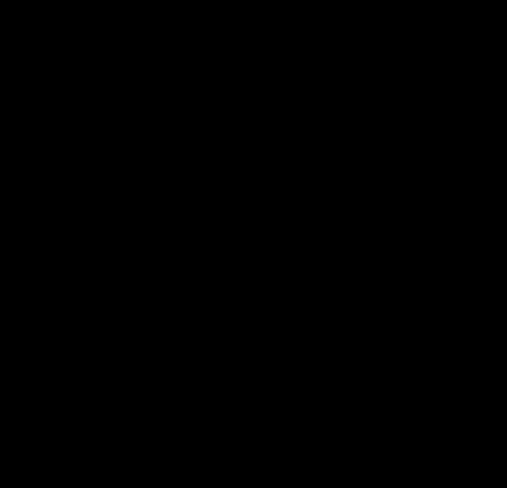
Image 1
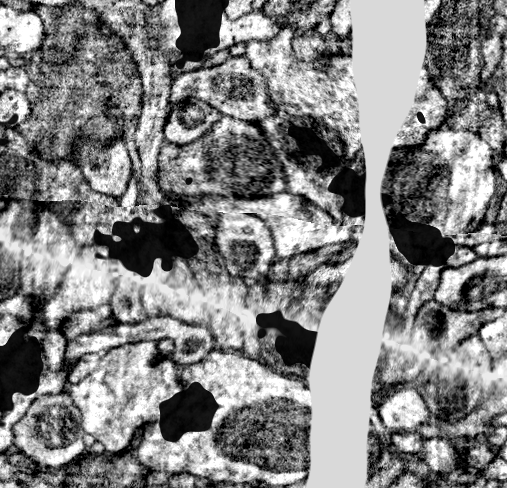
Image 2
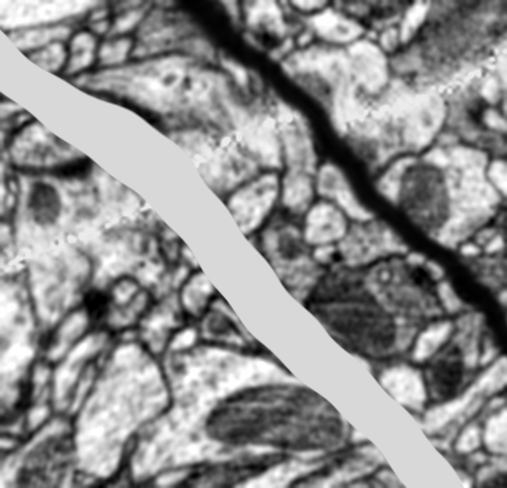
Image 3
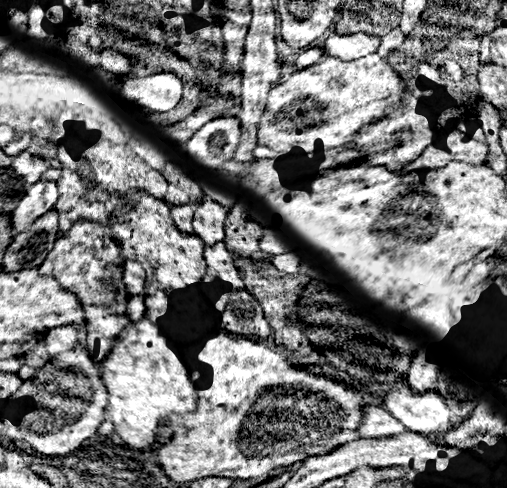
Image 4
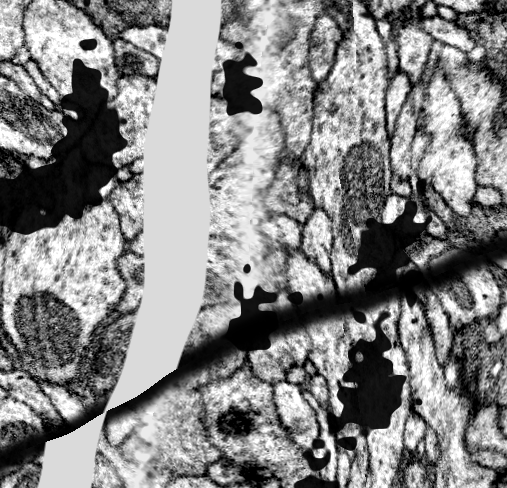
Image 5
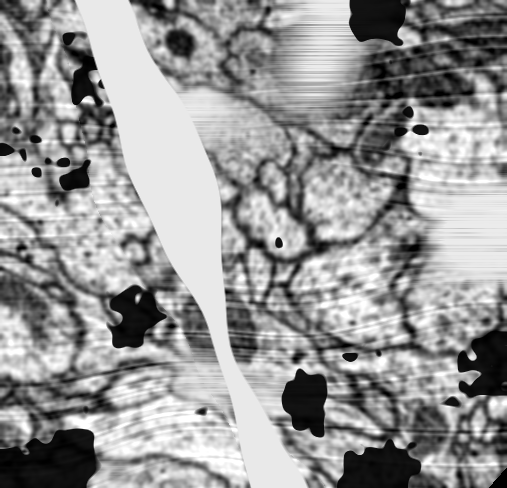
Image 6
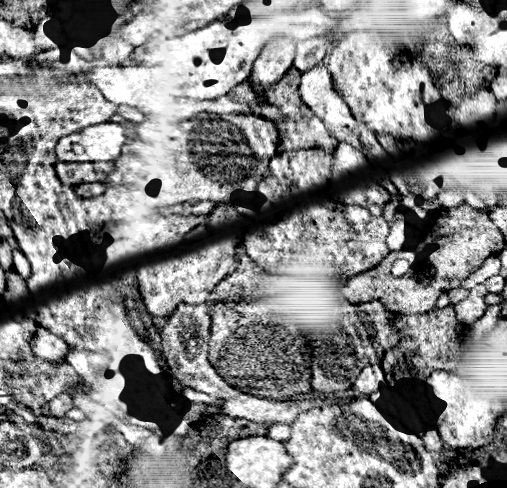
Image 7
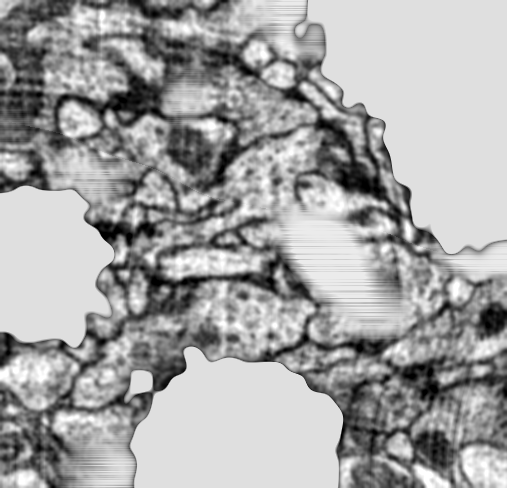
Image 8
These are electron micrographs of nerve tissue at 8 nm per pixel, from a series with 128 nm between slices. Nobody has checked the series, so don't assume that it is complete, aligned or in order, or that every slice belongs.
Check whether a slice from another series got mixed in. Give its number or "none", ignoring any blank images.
none

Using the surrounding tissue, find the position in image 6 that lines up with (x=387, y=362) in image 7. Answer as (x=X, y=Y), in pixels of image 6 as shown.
(x=260, y=12)

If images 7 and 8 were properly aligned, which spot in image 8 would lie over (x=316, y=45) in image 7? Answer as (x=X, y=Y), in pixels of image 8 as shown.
(x=285, y=62)

